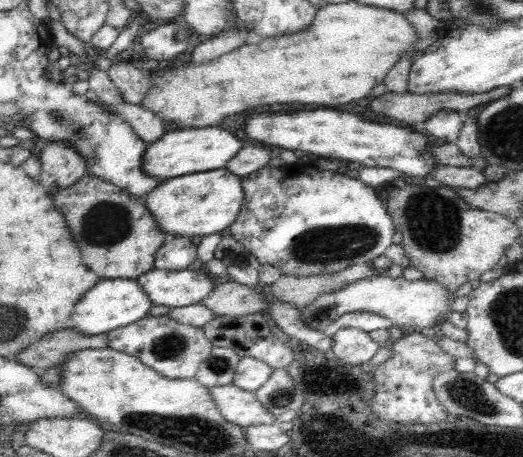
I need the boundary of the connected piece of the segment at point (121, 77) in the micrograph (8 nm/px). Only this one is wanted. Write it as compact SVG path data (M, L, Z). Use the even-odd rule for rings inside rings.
M131 63L112 64L107 73L126 102L140 104L150 91L150 75Z

